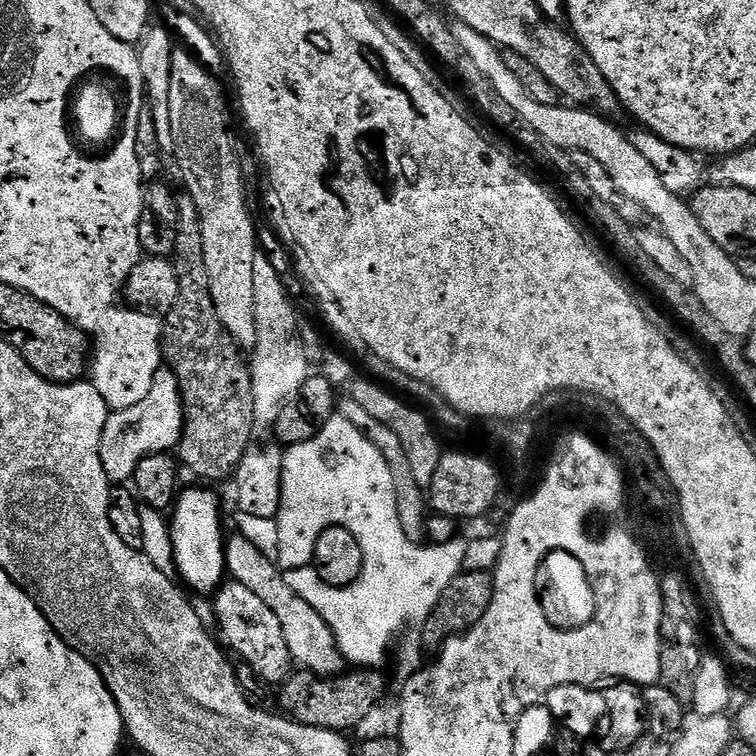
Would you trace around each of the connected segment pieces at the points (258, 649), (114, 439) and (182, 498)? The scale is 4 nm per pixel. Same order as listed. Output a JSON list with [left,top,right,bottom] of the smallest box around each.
[[214,582,294,686],[100,366,184,486],[170,487,226,594]]

